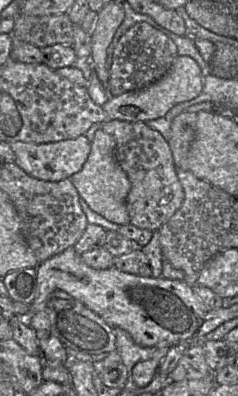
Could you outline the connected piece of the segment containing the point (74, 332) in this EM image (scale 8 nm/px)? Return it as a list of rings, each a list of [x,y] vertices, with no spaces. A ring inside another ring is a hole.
[[[50,298],[46,303],[52,332],[65,347],[90,355],[110,353],[116,350],[113,328],[83,303],[74,298]]]

